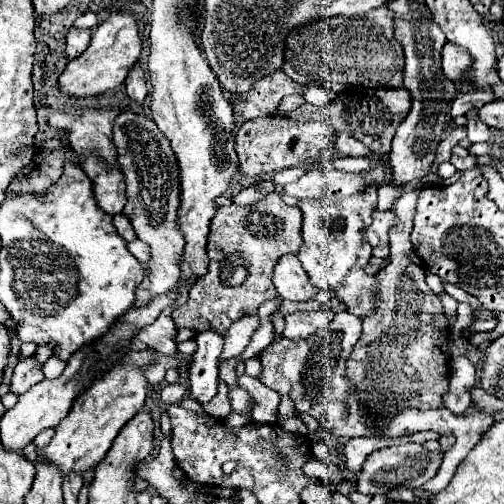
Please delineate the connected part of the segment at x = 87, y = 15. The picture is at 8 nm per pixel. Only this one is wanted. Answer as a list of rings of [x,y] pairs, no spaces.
[[[88,10],[88,12],[84,12],[82,16],[76,18],[74,26],[78,26],[78,28],[94,28],[94,26],[98,26],[98,14]]]

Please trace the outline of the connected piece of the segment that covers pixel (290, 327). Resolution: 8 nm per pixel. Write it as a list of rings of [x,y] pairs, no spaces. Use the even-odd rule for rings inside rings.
[[[328,310],[294,312],[294,314],[286,316],[286,328],[282,334],[292,340],[302,340],[302,338],[326,328],[326,324],[330,324],[332,318],[334,318],[334,312],[328,312]]]

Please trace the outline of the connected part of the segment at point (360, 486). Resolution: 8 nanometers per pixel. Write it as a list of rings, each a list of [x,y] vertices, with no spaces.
[[[402,444],[402,446],[382,448],[382,450],[368,454],[368,458],[364,460],[362,468],[358,470],[356,490],[360,494],[368,494],[368,496],[374,496],[378,492],[388,494],[390,490],[396,490],[396,488],[416,490],[424,482],[428,482],[436,474],[438,468],[440,468],[440,454],[430,452],[420,444]]]

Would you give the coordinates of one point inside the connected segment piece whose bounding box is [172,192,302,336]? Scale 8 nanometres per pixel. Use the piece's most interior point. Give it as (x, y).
(244, 244)

